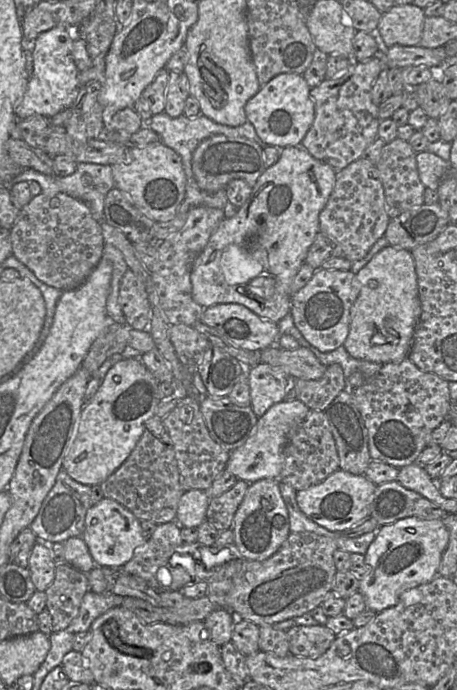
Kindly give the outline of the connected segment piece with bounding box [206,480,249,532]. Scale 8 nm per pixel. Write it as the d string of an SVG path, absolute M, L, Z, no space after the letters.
M238 480L228 491L209 500L206 521L217 531L232 529L234 515L244 499L249 483Z

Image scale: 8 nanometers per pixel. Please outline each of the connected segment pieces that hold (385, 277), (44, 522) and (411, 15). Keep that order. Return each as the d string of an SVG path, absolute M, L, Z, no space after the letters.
M386 246L358 272L359 295L350 310L350 329L343 346L350 356L378 364L408 357L421 315L415 262L409 250Z
M61 469L52 489L49 491L40 510L29 526L37 538L47 542L63 543L70 537L82 536L85 525L85 515L91 504L91 486L73 480L65 470Z
M395 4L381 15L375 35L386 47L419 45L425 18L424 10L415 4Z

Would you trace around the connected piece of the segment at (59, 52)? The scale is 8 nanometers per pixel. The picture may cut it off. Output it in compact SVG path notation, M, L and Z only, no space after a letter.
M56 26L40 33L35 41L28 45L33 57L33 72L27 89L16 108L18 120L35 114L50 118L72 106L79 93L79 71L72 55L75 37L73 31L68 27Z

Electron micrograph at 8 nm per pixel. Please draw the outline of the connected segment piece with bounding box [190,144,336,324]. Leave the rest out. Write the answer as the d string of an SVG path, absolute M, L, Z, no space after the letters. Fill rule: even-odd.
M302 144L281 149L279 160L265 169L252 187L248 200L233 217L224 218L220 222L194 261L190 276L193 300L203 308L222 303L241 304L260 318L278 324L290 313L292 282L320 231L319 216L333 192L335 182L334 168L314 158ZM257 277L274 279L274 294L270 298L262 298L255 294L257 291L249 289L250 282Z

